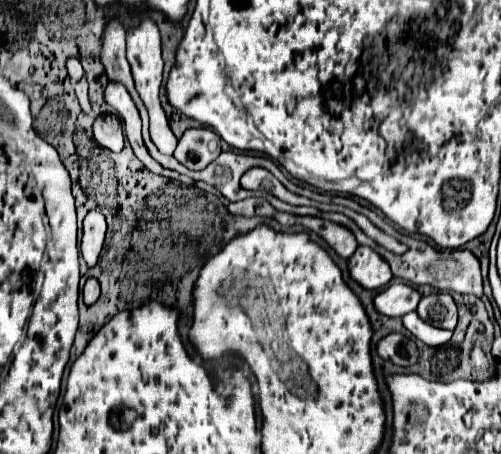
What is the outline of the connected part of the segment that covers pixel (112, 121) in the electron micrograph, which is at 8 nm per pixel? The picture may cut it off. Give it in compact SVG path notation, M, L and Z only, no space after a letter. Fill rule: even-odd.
M102 115L94 121L94 139L100 147L120 153L124 149L124 129L116 115Z

